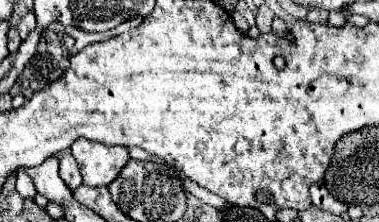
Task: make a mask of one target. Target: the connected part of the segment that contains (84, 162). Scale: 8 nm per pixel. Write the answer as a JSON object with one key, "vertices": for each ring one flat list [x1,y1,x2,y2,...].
{"vertices":[[78,138,70,150,86,186,108,186,130,160,124,146,106,146,86,138]]}

